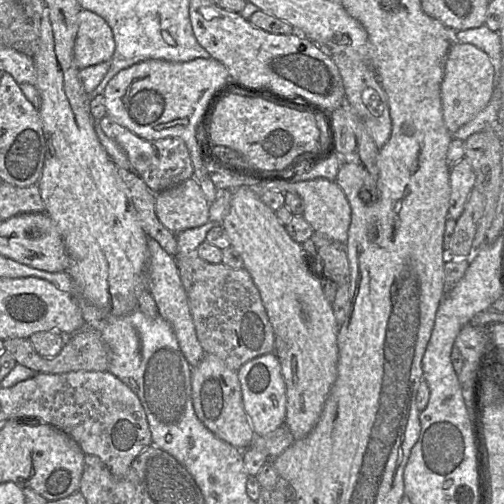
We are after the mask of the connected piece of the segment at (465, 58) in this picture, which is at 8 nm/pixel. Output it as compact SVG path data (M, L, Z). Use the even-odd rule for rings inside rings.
M455 41L445 60L440 86L443 120L450 133L471 121L489 103L495 87L495 71L489 56L473 44Z

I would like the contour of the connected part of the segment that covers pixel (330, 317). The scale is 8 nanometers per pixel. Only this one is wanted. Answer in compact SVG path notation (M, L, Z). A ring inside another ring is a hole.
M249 186L233 191L229 213L221 225L251 275L272 325L274 353L286 384L285 424L294 440L300 440L317 424L337 377L339 325L332 304L325 298L321 280L312 272L302 245L289 236L276 212Z

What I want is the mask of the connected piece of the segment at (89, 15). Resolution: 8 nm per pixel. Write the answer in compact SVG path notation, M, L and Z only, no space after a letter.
M81 9L74 45L76 66L81 70L88 66L111 61L114 51L113 31L106 20L90 10Z

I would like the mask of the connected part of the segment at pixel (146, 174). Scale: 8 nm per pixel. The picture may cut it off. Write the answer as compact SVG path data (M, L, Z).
M109 116L98 121L106 136L113 139L126 153L131 170L136 173L155 194L176 186L194 176L194 167L185 142L176 137L145 140L132 133Z

